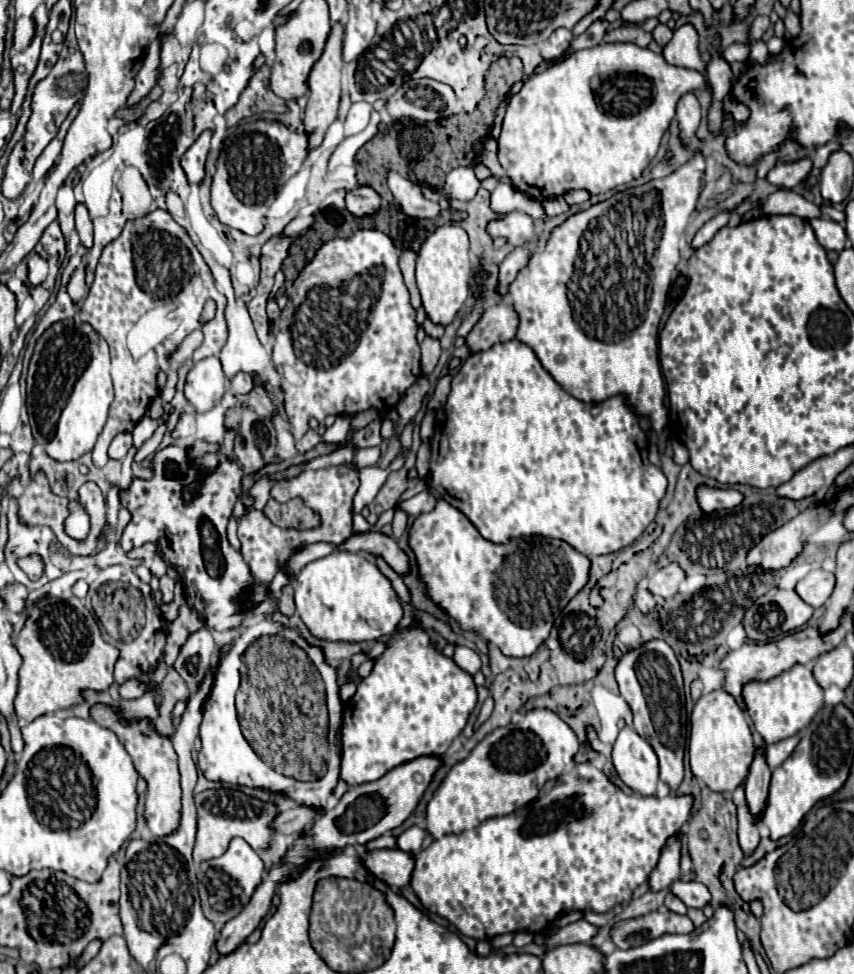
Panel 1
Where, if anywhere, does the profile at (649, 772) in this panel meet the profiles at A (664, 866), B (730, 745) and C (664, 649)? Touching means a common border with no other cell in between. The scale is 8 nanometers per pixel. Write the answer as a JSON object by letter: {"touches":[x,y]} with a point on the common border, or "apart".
{"A":"apart","B":"apart","C":{"touches":[651,748]}}

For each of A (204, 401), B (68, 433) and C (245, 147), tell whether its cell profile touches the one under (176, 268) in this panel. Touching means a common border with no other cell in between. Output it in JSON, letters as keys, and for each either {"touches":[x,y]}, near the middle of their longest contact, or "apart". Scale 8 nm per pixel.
{"A":{"touches":[207,357]},"B":{"touches":[110,374]},"C":"apart"}

